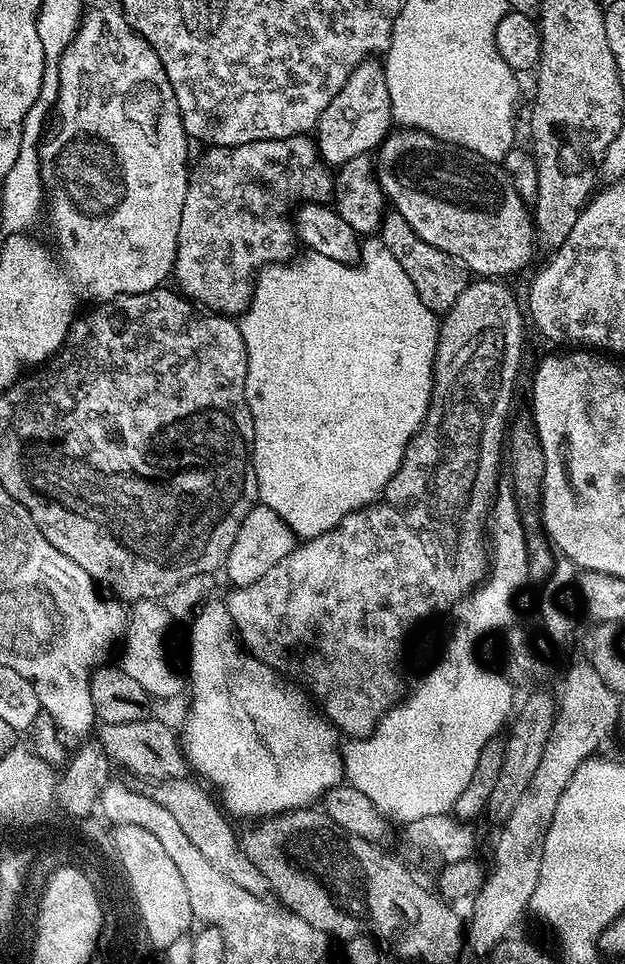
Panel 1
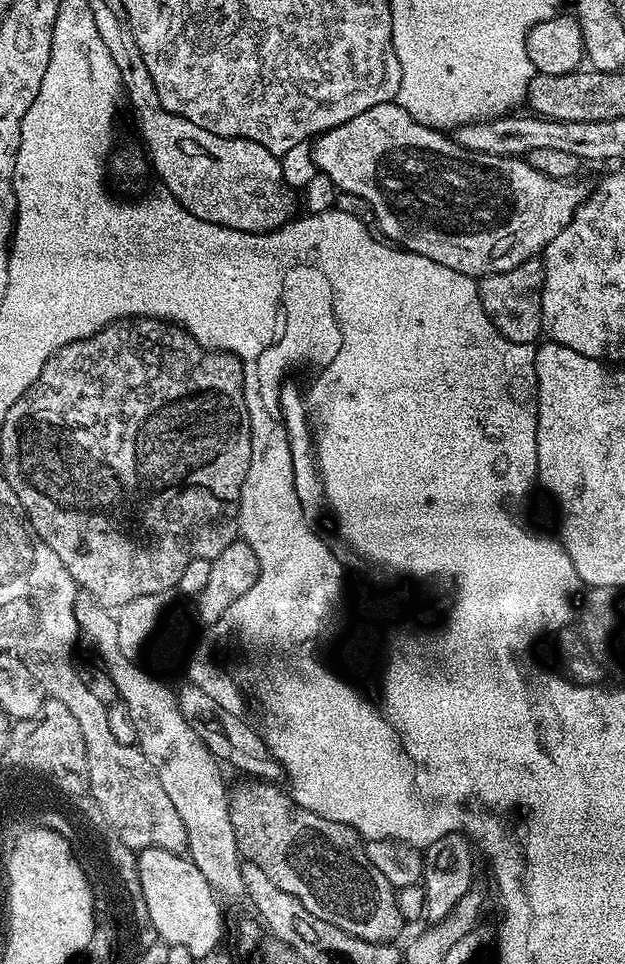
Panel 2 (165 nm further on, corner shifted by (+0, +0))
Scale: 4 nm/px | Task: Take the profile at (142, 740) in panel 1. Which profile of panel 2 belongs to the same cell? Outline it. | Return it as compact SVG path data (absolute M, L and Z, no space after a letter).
M246 780L244 784L240 785L236 792L231 793L229 797L228 812L232 828L234 830L237 850L241 859L245 863L258 866L266 878L271 880L273 884L278 886L280 890L284 890L286 894L291 894L297 898L298 902L306 908L310 914L319 918L322 922L329 922L332 926L337 926L338 929L343 930L351 937L362 938L363 941L368 941L371 944L385 944L391 943L396 940L396 936L401 932L402 926L404 927L404 919L398 908L397 891L386 880L386 876L374 867L368 858L367 849L363 844L362 838L359 833L356 833L348 824L336 823L333 820L322 818L320 815L314 814L312 811L306 811L304 808L296 806L291 800L291 797L281 787L273 783L265 783L257 780Z

